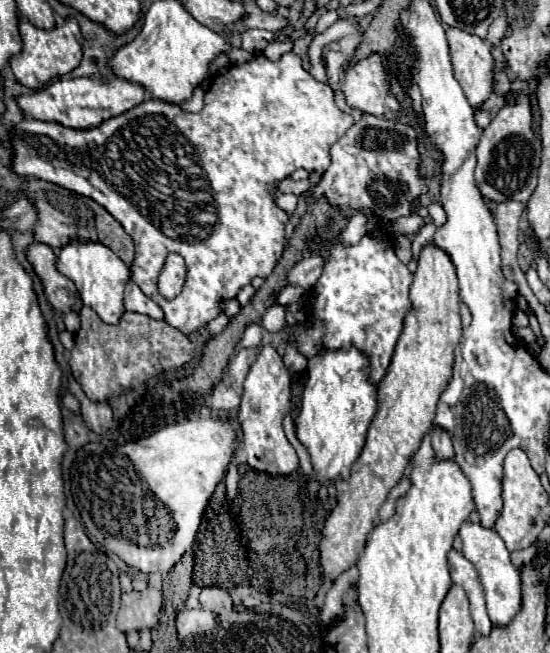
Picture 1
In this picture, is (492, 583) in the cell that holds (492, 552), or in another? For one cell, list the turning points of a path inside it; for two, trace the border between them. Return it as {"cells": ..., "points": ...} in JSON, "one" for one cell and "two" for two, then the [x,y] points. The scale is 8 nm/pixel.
{"cells":"one","points":[[490,563],[498,573]]}

